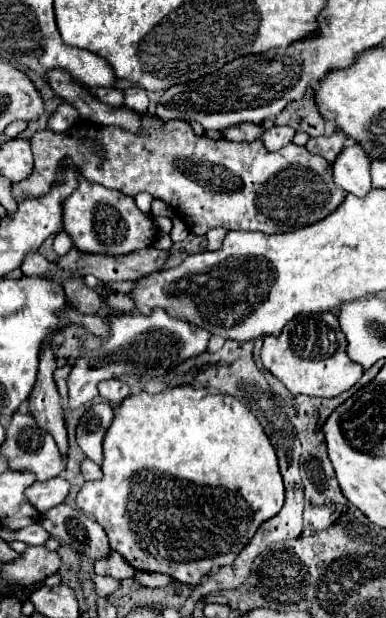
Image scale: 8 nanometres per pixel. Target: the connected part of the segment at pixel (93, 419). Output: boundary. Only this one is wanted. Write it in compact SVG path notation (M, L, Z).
M98 402L98 404L92 404L82 414L80 424L76 428L78 446L96 464L102 464L102 438L112 418L114 418L114 408L108 402Z

